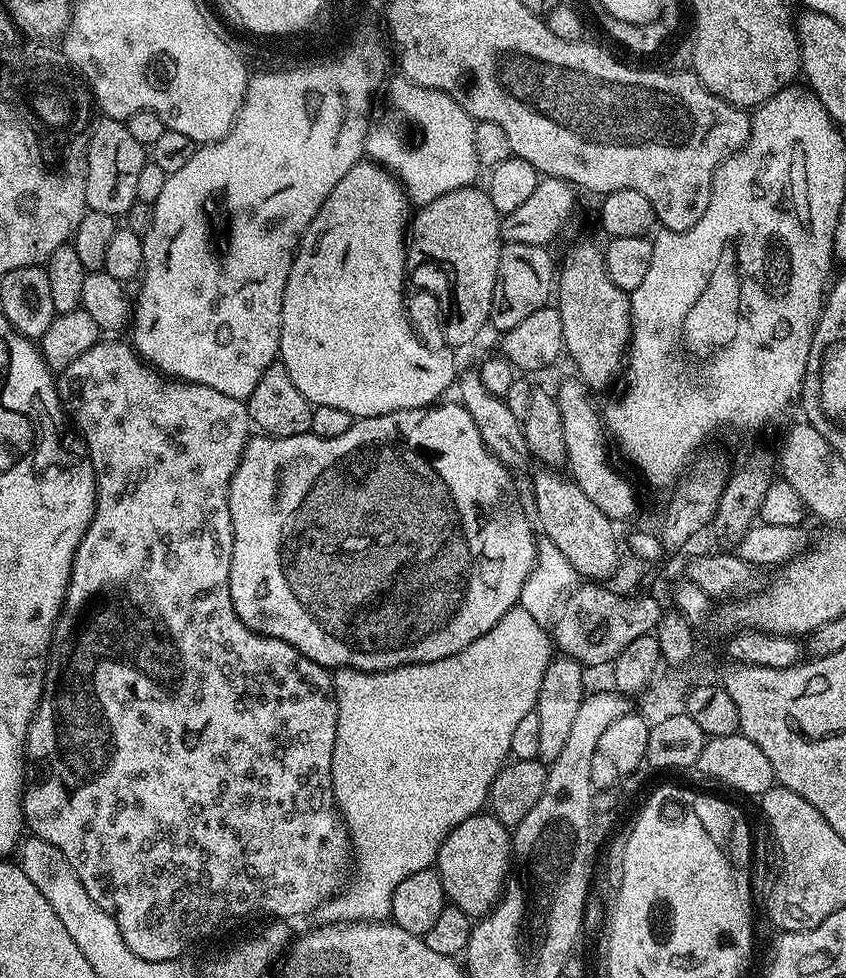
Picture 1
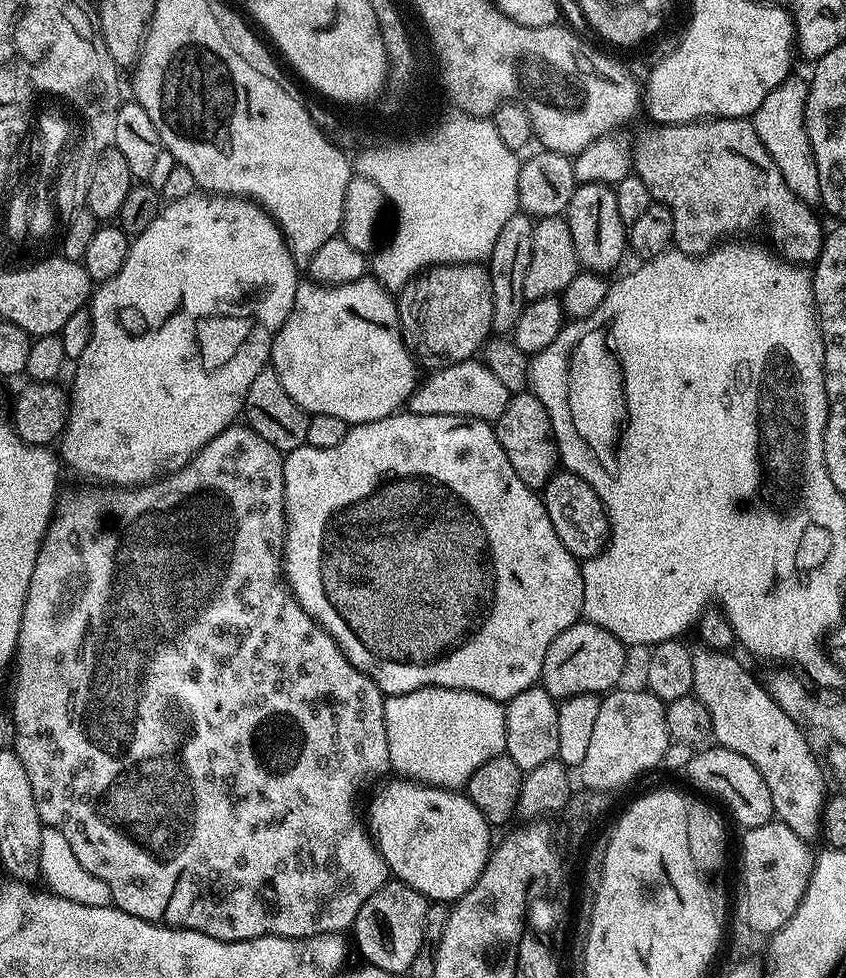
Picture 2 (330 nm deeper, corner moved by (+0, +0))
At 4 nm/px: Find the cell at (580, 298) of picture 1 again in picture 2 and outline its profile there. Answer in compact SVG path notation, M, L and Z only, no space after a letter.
M580 184L568 203L566 219L574 234L574 250L587 271L601 274L614 267L626 253L628 234L618 214L616 189L611 184Z

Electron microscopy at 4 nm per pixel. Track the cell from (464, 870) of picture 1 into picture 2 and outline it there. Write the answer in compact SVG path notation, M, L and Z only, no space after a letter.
M392 778L389 784L384 784L372 796L372 801L368 804L368 816L366 812L366 828L373 840L376 842L376 848L382 854L386 862L389 873L395 879L401 880L406 886L418 890L432 902L455 902L460 897L466 895L473 886L478 882L482 870L486 866L489 855L494 847L492 840L493 829L490 827L488 820L480 812L478 806L471 801L468 795L463 791L453 790L451 788L434 788L431 784L422 784L407 778Z

